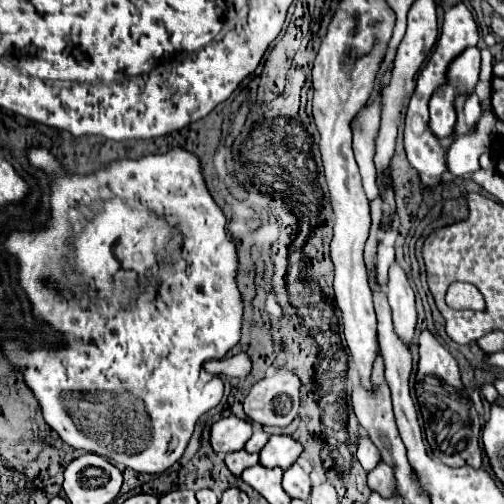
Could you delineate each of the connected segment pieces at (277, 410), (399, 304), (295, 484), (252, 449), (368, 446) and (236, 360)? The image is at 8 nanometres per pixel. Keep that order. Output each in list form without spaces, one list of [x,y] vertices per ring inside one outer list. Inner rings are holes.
[[[285,369],[255,383],[245,397],[243,411],[251,421],[273,427],[287,427],[299,409],[299,379]]]
[[[395,263],[389,271],[389,285],[387,285],[387,299],[393,317],[393,329],[397,337],[405,343],[407,349],[413,345],[415,327],[417,327],[417,309],[415,309],[415,293],[409,285],[405,271]]]
[[[293,463],[285,473],[283,473],[283,489],[291,499],[301,499],[307,501],[309,499],[309,491],[311,491],[311,483],[309,483],[309,475],[297,465]]]
[[[255,431],[255,433],[251,435],[251,439],[247,441],[247,445],[245,445],[245,451],[249,451],[249,453],[259,453],[259,449],[265,447],[267,439],[269,439],[269,435],[267,435],[265,431]]]
[[[363,435],[357,437],[357,459],[365,471],[371,471],[379,463],[381,459],[379,451],[373,445],[373,441],[369,441],[369,437],[363,437]]]
[[[237,353],[227,359],[219,361],[207,361],[205,371],[211,375],[223,375],[223,377],[245,377],[251,371],[251,361],[247,353]]]

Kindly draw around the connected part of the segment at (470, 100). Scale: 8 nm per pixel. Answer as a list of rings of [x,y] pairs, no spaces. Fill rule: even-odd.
[[[469,93],[469,97],[465,97],[463,113],[465,113],[465,123],[467,123],[467,127],[471,129],[471,127],[477,123],[479,115],[481,115],[481,105],[479,105],[479,99],[477,99],[475,93]]]

